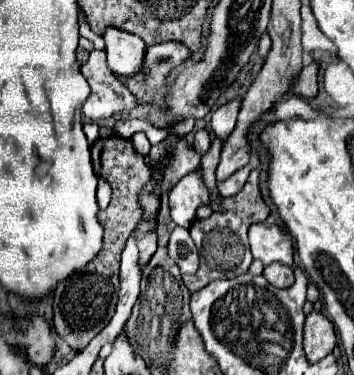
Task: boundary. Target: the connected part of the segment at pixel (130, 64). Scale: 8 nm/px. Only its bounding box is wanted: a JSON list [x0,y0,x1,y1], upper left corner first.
[103,28,145,76]

